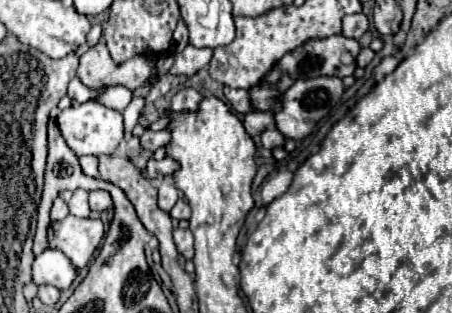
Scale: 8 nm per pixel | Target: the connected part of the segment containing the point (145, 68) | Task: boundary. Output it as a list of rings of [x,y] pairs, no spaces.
[[[98,43],[80,57],[78,77],[90,89],[106,89],[122,85],[133,91],[152,77],[158,79],[159,75],[156,75],[154,66],[142,55],[122,64],[114,63],[106,43]]]

